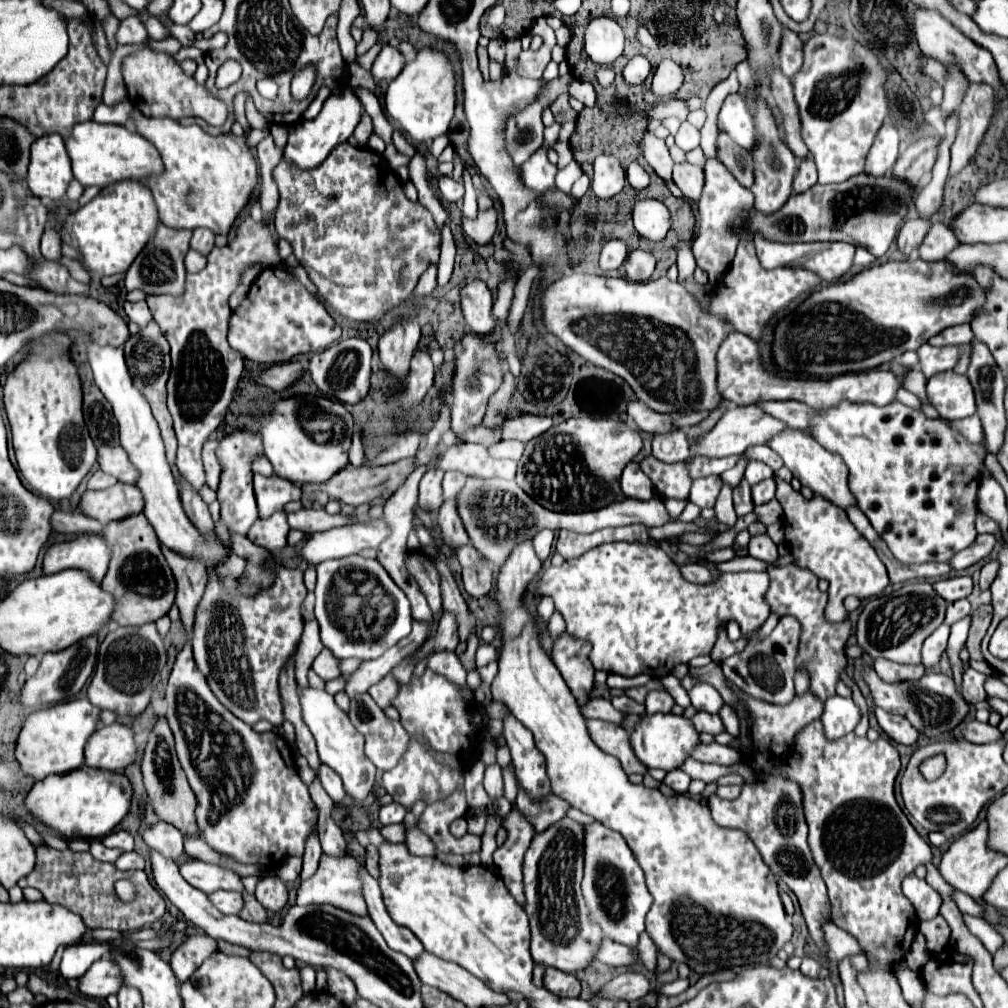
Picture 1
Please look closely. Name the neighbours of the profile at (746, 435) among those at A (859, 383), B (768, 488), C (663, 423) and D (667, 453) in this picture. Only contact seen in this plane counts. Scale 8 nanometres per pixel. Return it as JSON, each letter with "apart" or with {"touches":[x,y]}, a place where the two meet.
{"A":{"touches":[744,405]},"B":"apart","C":"apart","D":{"touches":[690,450]}}

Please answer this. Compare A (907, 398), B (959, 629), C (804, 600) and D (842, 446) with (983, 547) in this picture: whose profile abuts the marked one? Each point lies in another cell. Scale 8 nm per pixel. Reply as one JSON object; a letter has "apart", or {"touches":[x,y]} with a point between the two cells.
{"A":"apart","B":"apart","C":"apart","D":{"touches":[962,549]}}

